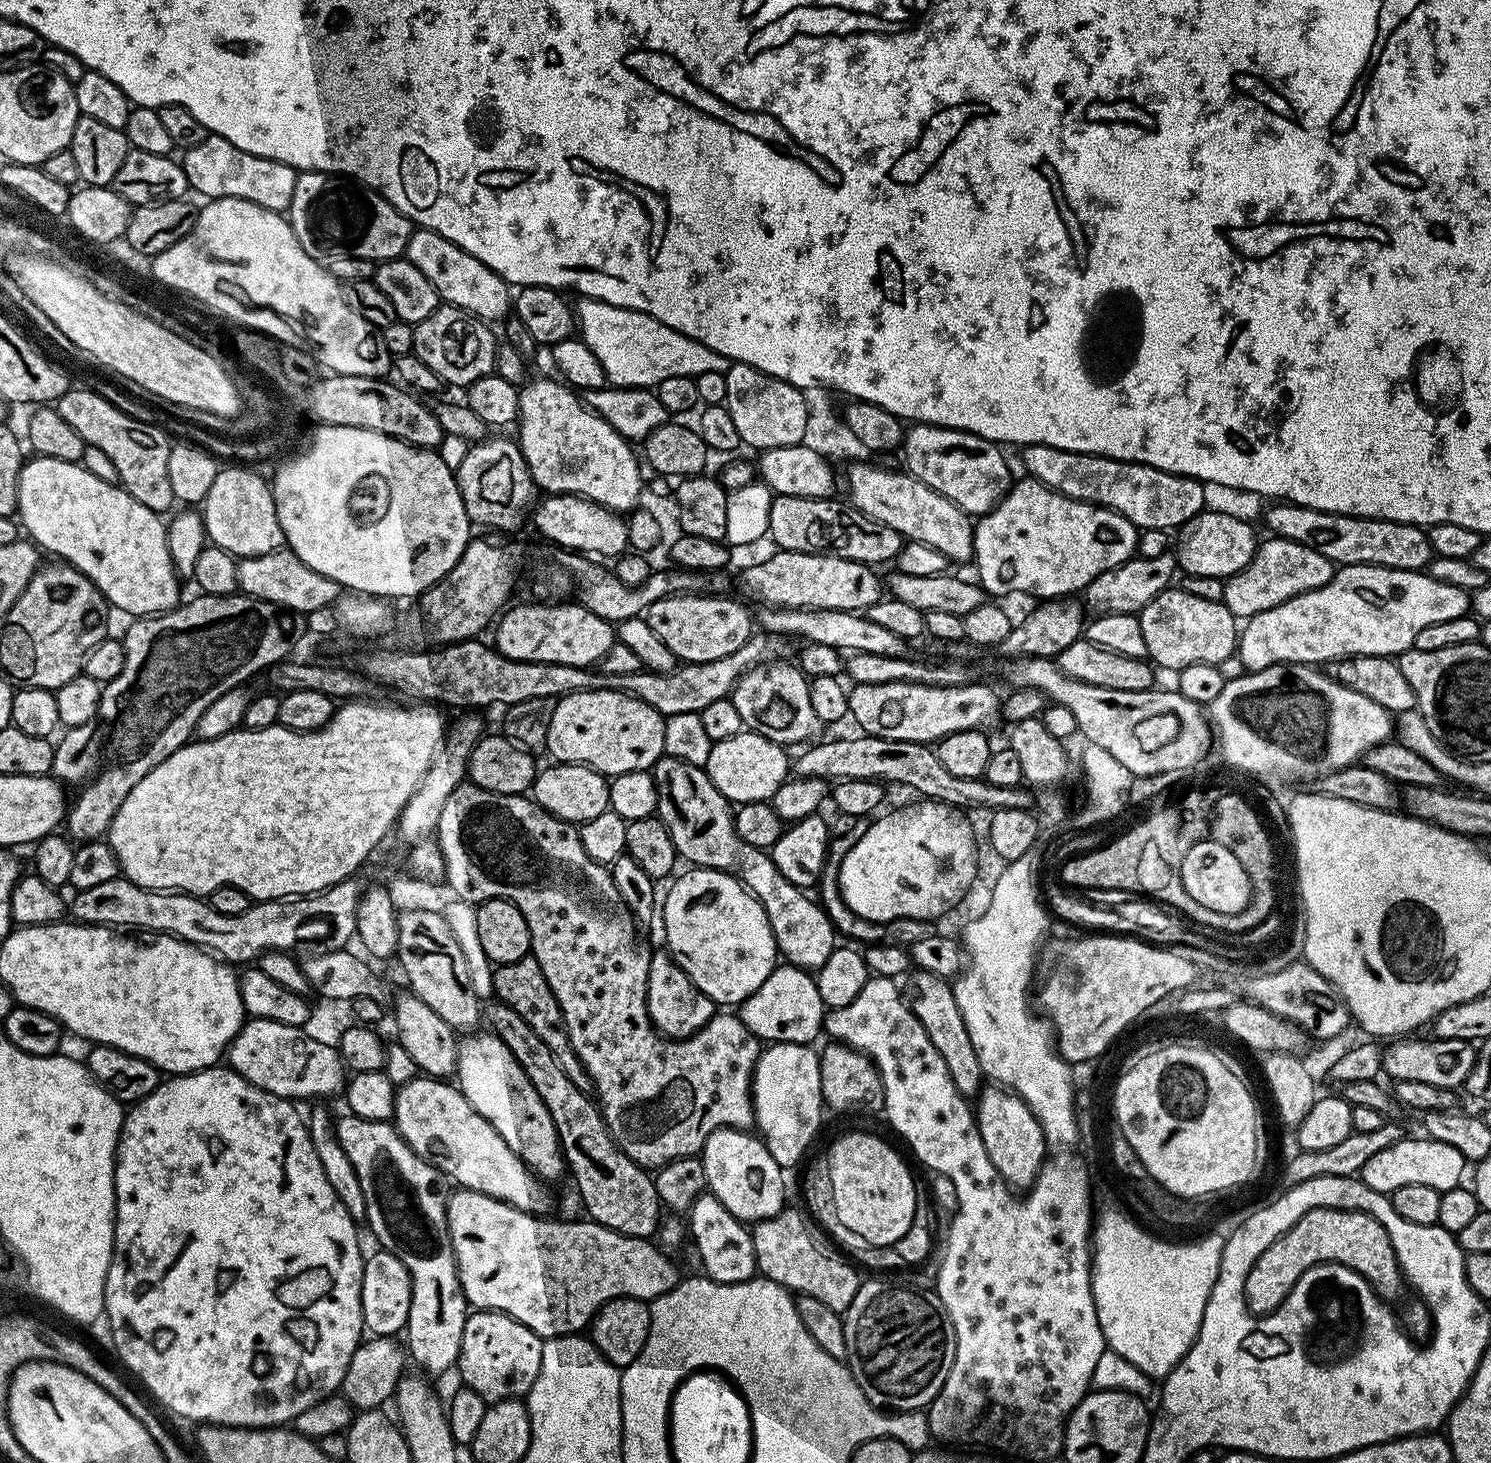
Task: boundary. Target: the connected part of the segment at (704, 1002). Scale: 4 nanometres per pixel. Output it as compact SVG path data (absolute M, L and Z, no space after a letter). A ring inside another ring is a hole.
M666 950L652 952L647 980L647 1012L652 1025L669 1039L689 1039L701 1030L716 1014L716 1005L698 991L692 980L676 965Z

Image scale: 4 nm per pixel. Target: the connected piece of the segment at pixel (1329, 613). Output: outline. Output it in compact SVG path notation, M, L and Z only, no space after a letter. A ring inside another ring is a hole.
M1350 564L1341 567L1326 586L1290 598L1284 604L1260 612L1243 625L1239 633L1238 655L1249 672L1271 664L1311 664L1324 666L1346 656L1399 657L1415 645L1418 633L1426 626L1450 622L1470 612L1470 592L1465 588L1439 581L1424 570L1379 568L1374 564Z

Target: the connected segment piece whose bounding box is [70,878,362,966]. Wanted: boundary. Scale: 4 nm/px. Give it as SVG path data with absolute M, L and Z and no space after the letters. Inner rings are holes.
M117 878L110 882L102 882L99 886L90 886L90 890L79 890L76 897L70 900L70 912L77 921L86 924L98 924L101 926L124 926L120 924L137 924L145 928L148 934L163 934L177 936L180 940L186 940L197 948L205 949L215 954L219 959L233 965L251 965L259 961L265 954L277 954L280 952L291 953L294 948L308 948L304 950L327 950L338 952L349 947L348 939L357 935L356 910L360 903L362 888L353 882L336 884L326 892L313 894L307 898L292 898L283 900L262 900L253 903L246 914L227 916L218 914L218 910L212 908L207 899L187 892L170 892L154 888L140 888L134 881L127 878Z

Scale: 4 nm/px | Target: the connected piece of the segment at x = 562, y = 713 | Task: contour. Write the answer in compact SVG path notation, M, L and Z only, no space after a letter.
M590 690L589 692L571 692L569 696L559 697L556 701L556 709L554 710L554 718L550 718L550 734L548 735L547 755L553 757L553 761L561 764L584 764L587 768L592 768L595 772L600 772L605 778L611 778L618 774L626 774L627 772L646 772L655 765L661 756L665 755L664 750L664 721L665 717L661 716L658 710L654 710L654 706L650 706L646 702L642 702L638 698L628 695L627 692L615 692L614 690Z

